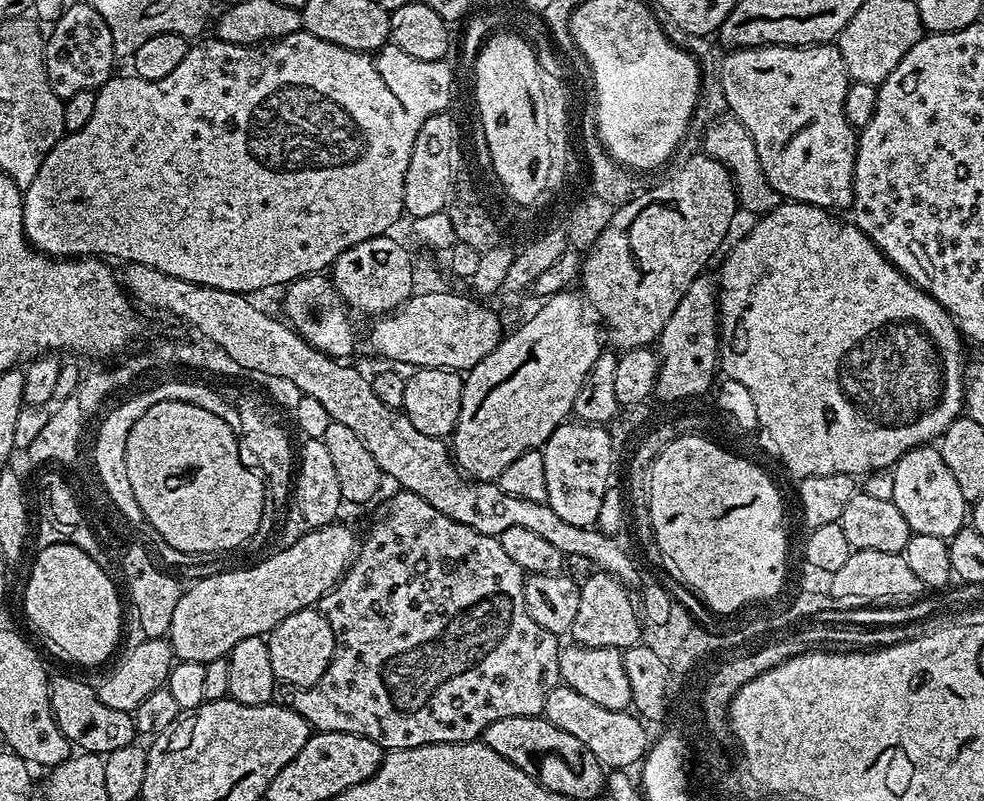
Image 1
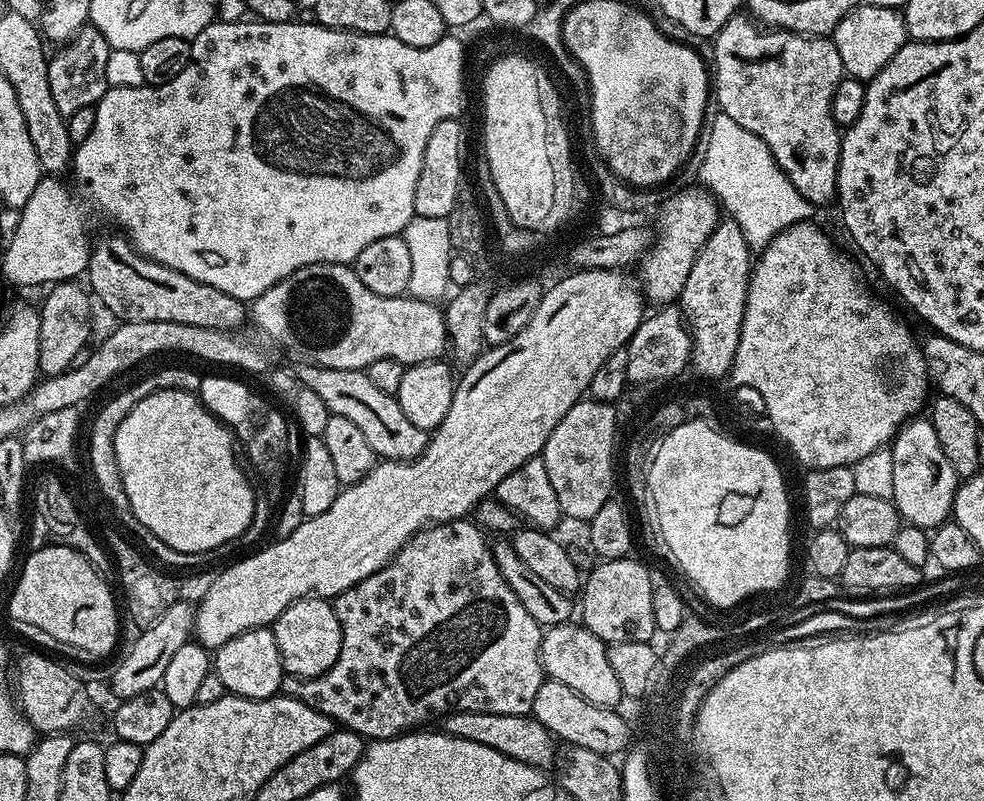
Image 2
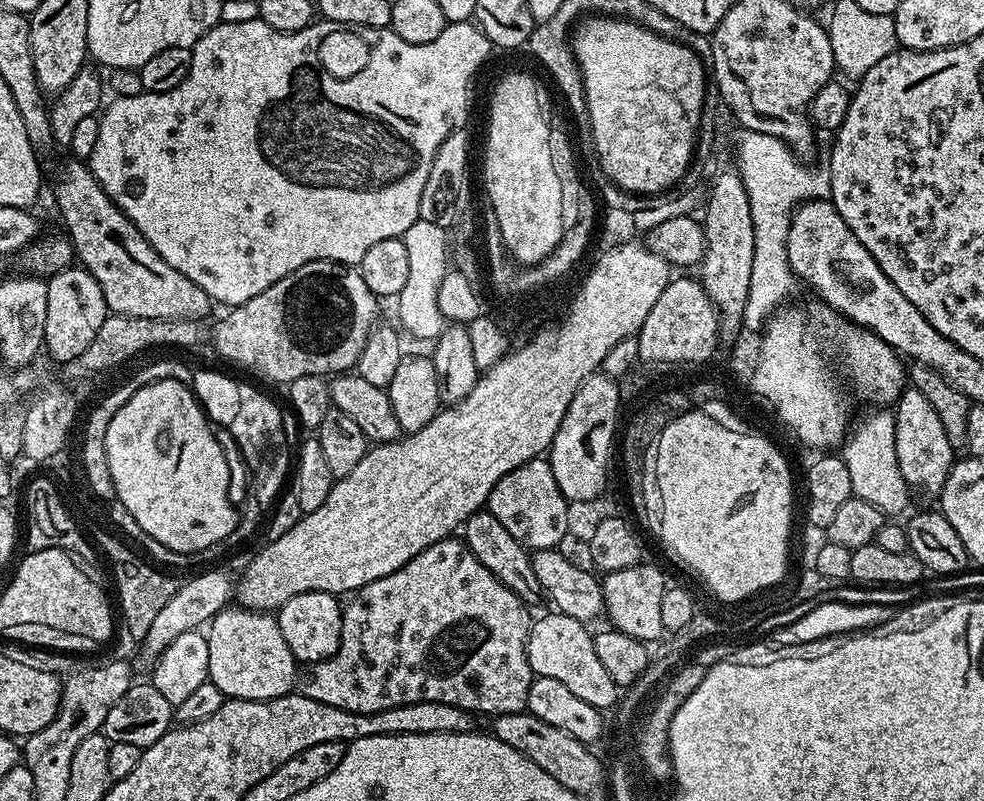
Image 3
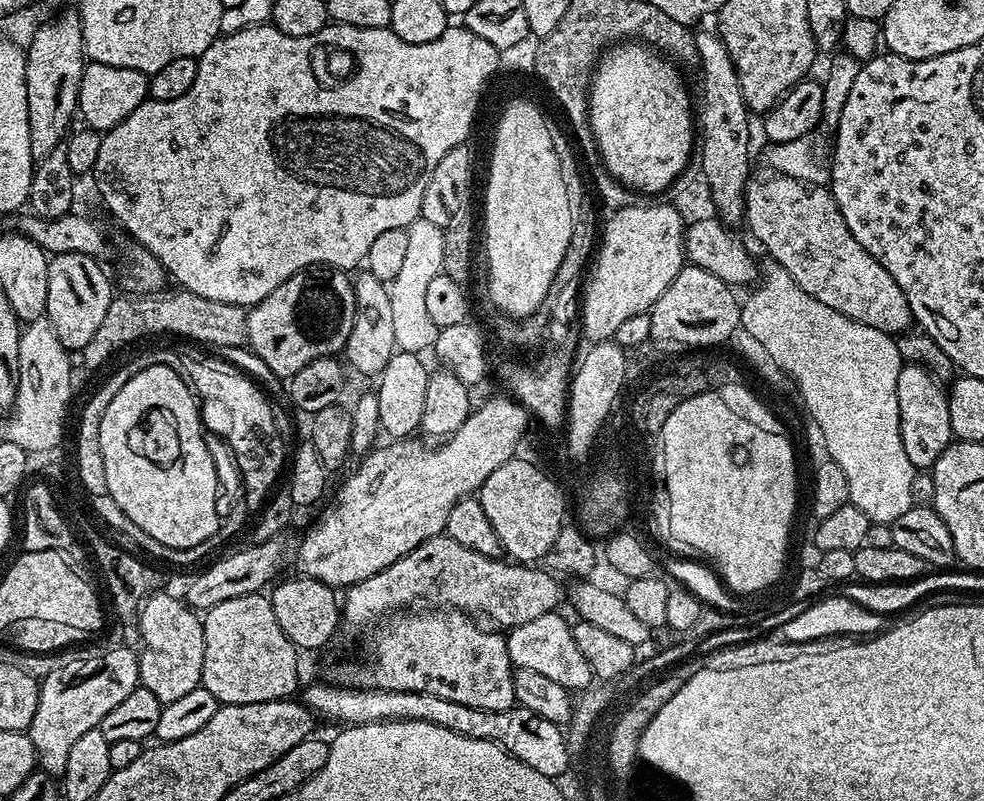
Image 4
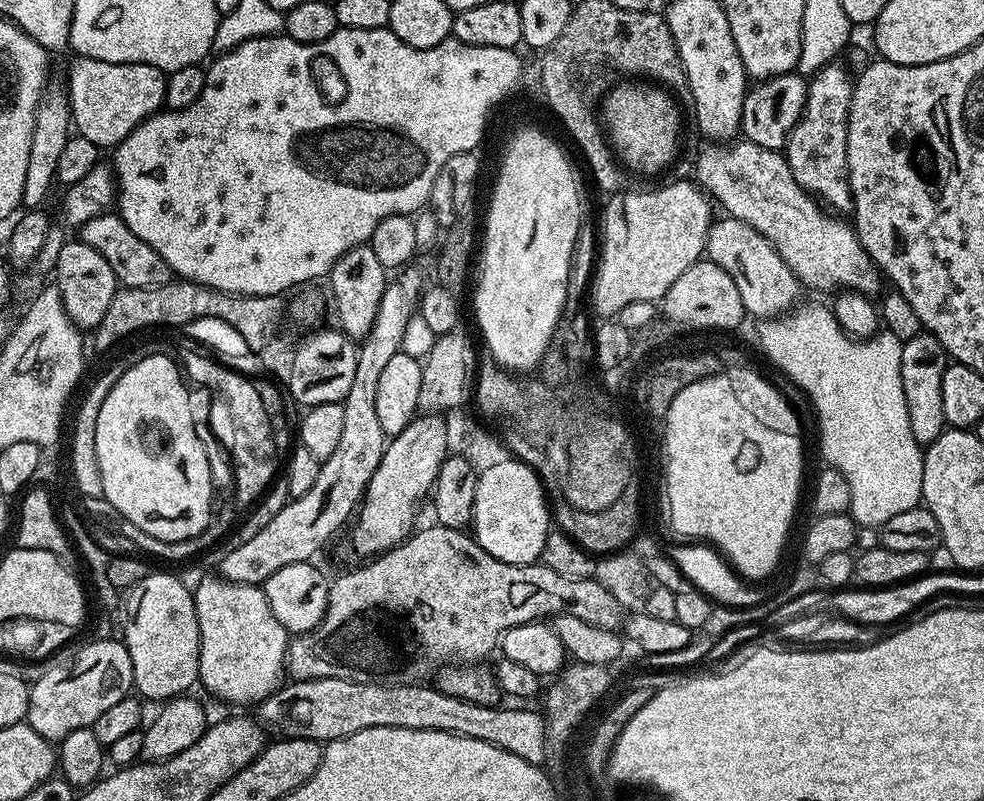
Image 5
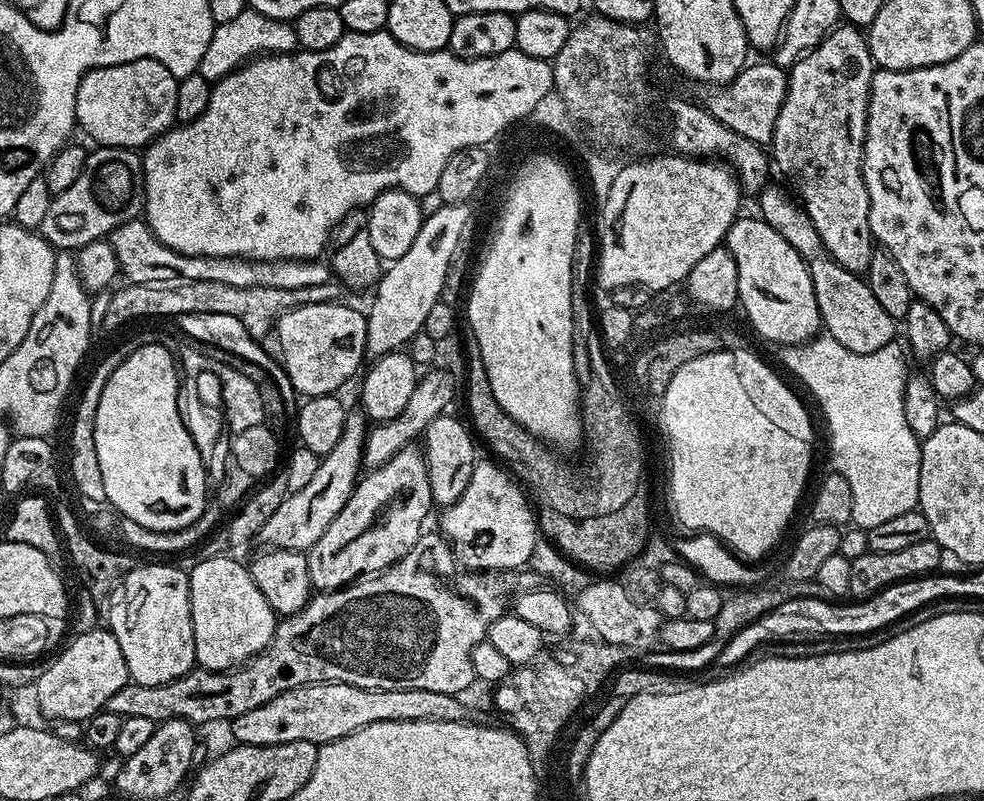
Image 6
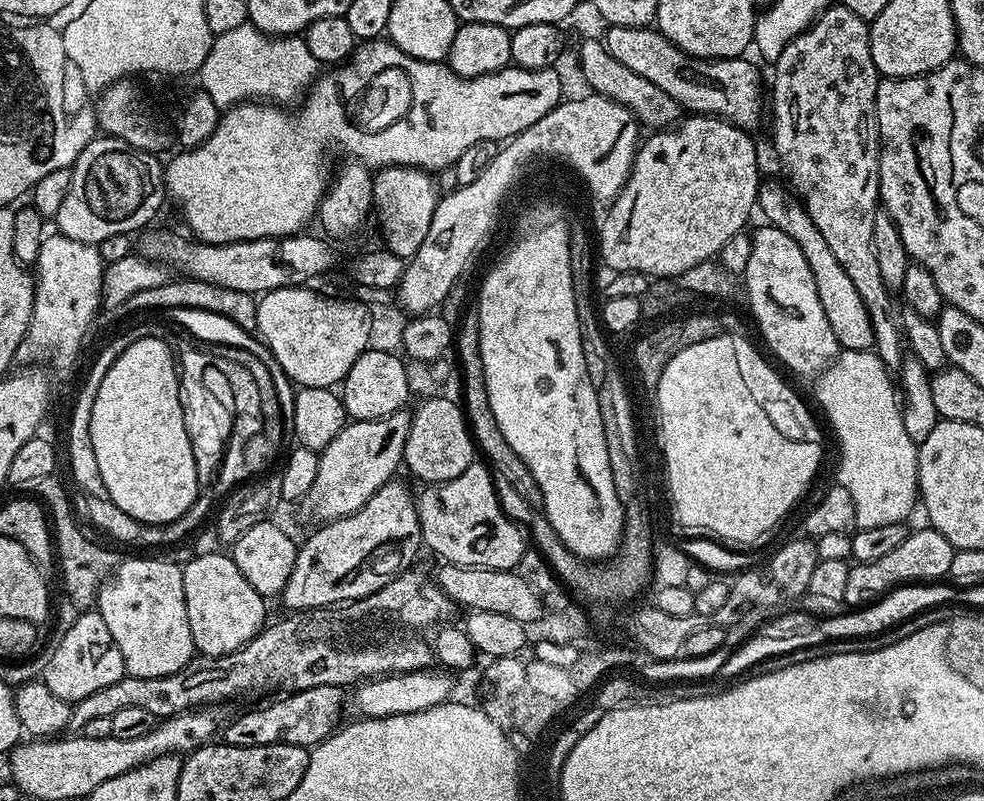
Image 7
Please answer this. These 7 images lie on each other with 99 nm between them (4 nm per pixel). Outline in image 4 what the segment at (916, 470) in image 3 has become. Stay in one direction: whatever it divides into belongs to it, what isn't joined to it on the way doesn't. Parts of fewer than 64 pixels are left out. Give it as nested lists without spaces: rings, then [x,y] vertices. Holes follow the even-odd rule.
[[[905,363],[898,374],[898,414],[906,458],[910,458],[918,470],[931,470],[942,450],[946,450],[954,440],[950,430],[950,406],[945,385],[920,364]]]

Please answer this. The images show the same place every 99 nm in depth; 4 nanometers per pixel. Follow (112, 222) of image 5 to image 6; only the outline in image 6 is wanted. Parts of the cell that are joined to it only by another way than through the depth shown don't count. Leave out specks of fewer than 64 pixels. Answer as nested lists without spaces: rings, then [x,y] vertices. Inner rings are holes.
[[[137,218],[118,226],[110,237],[114,254],[118,254],[119,275],[129,284],[175,285],[201,281],[222,282],[236,287],[277,287],[278,290],[297,290],[317,286],[330,280],[327,263],[314,260],[244,260],[240,256],[187,256],[170,250],[158,240],[154,230]]]

